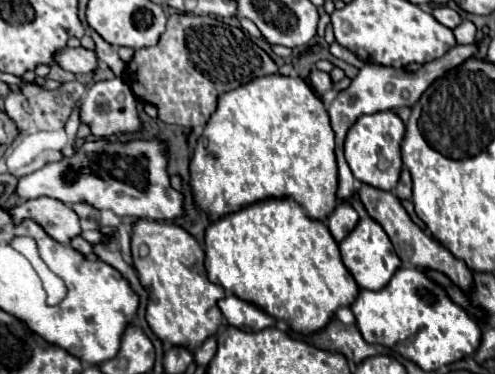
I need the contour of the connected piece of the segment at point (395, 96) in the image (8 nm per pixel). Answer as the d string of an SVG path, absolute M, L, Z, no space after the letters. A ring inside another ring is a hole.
M453 46L445 56L441 56L439 60L433 60L429 64L423 64L419 70L415 72L407 72L407 70L397 70L391 66L381 66L381 64L365 64L357 78L353 78L351 86L347 90L341 90L337 94L337 98L333 100L331 108L329 108L329 116L331 116L331 126L335 130L335 154L337 154L337 168L338 168L338 190L337 198L339 200L353 200L355 194L355 178L349 170L349 164L345 162L343 156L343 140L347 135L347 130L351 128L351 124L361 116L361 114L375 114L375 112L383 112L383 110L393 110L399 106L413 106L421 94L427 90L427 86L439 78L443 72L459 66L463 60L471 58L477 52L477 46Z

